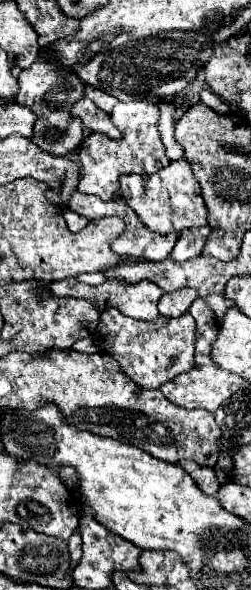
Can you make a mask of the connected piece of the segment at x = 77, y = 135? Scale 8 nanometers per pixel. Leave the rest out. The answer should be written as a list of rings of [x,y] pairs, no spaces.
[[[40,54],[28,70],[20,72],[18,84],[20,90],[16,102],[28,106],[38,116],[32,142],[56,156],[66,156],[74,148],[78,148],[82,142],[82,122],[80,118],[70,116],[70,108],[84,96],[84,82],[70,70],[58,70],[58,66],[50,66],[50,58],[46,58],[46,54]]]

